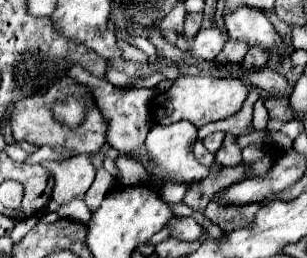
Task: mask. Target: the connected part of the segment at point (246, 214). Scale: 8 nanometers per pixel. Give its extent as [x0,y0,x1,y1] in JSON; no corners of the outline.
[205,203,261,233]

